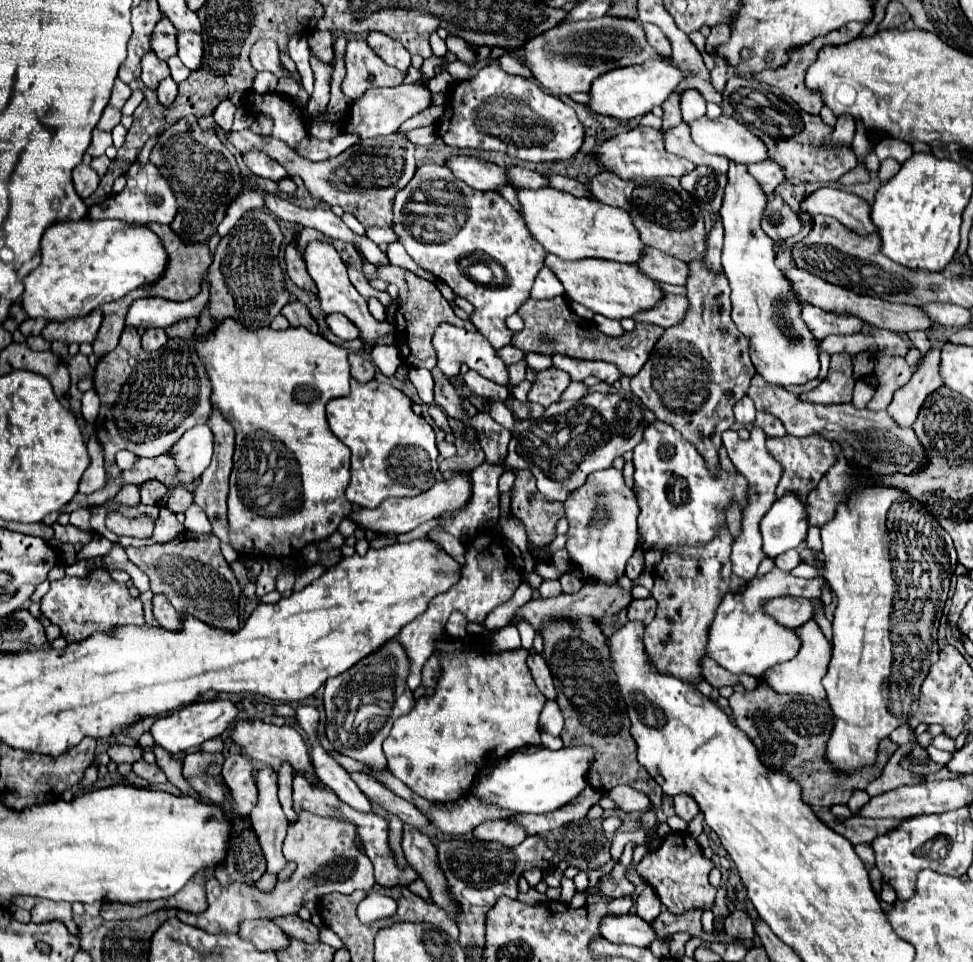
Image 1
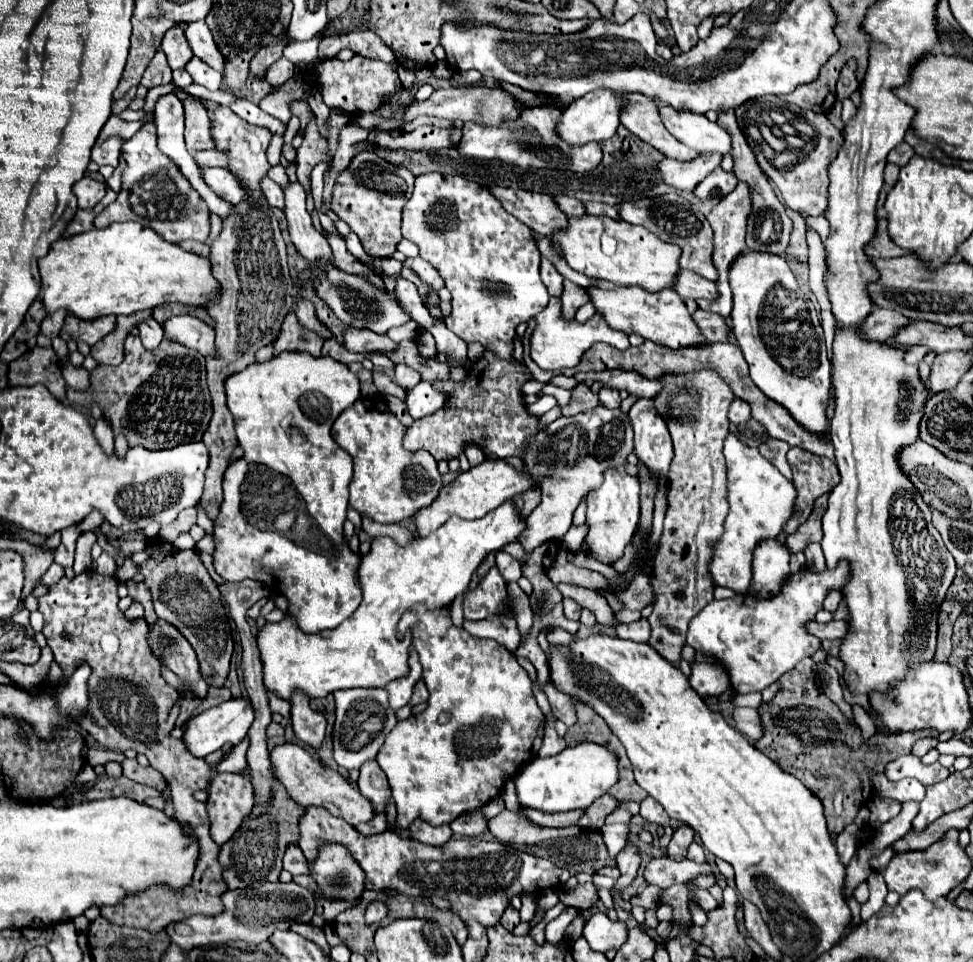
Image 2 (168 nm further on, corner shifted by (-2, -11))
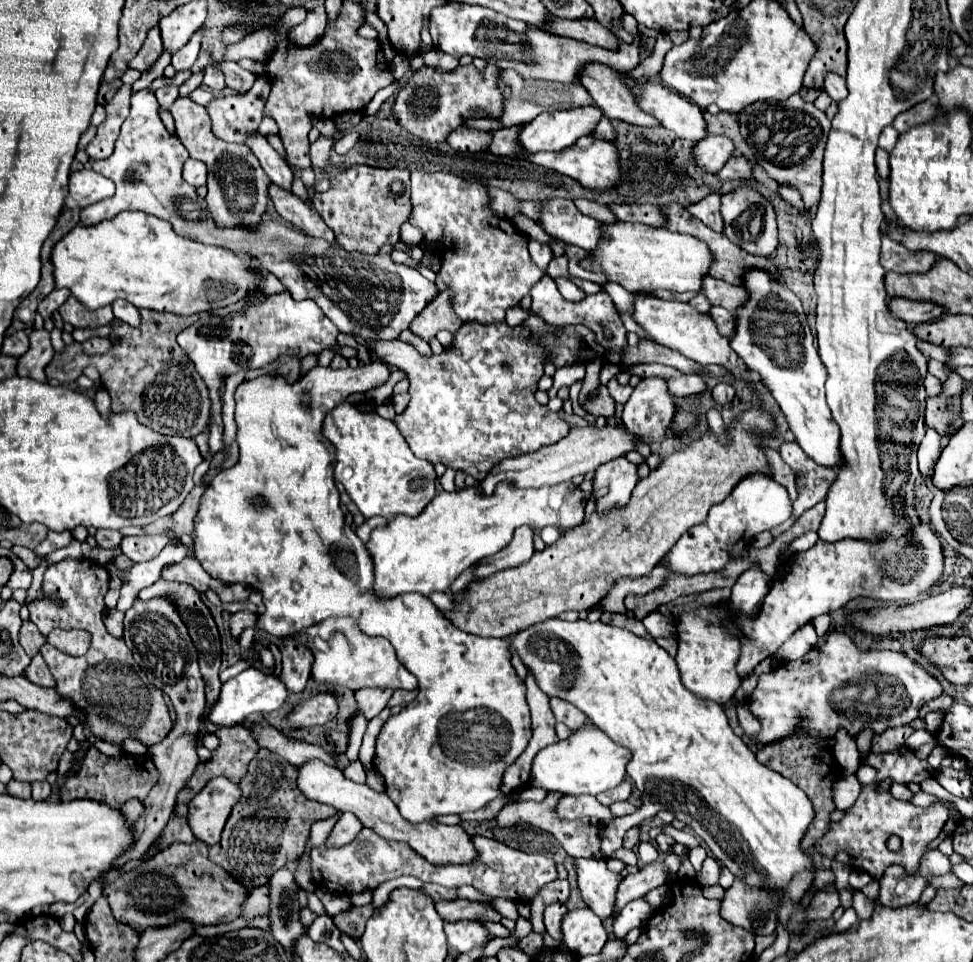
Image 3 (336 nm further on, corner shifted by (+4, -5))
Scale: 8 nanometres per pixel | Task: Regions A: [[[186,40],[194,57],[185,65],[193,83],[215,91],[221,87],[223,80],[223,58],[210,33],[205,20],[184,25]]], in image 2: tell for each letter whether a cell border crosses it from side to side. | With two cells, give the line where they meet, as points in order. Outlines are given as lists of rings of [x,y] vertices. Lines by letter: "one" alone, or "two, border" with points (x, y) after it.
A: two, border (194, 56), (198, 56), (221, 72)

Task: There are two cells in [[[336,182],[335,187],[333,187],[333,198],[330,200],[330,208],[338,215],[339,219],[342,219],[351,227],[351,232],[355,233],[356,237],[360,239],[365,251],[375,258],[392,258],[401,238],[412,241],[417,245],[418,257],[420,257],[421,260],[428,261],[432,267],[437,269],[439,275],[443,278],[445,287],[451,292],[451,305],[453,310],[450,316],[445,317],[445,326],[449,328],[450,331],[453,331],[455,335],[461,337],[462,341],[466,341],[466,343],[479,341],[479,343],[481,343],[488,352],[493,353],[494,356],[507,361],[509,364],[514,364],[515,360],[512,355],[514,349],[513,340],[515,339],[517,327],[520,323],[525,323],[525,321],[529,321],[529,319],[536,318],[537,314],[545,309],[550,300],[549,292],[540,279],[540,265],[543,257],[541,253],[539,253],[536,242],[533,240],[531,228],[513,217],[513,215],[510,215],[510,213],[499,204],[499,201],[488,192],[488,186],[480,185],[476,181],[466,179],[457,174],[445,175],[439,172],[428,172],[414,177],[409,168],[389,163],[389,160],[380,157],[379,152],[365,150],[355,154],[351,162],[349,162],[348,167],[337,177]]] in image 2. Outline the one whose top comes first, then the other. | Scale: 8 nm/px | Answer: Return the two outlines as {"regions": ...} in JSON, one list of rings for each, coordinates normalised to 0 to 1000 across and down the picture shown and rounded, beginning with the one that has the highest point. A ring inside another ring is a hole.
{"regions":[[[[371,157],[346,184],[339,216],[361,236],[379,265],[403,268],[413,247],[413,218],[423,203],[425,187],[420,175],[400,169],[390,158]]],[[[440,179],[427,184],[423,203],[416,214],[414,214],[412,240],[413,247],[419,248],[419,251],[423,251],[429,255],[430,267],[432,267],[433,270],[440,271],[444,278],[449,280],[449,283],[455,289],[457,298],[464,304],[464,317],[466,322],[462,328],[457,330],[457,339],[461,341],[462,344],[466,344],[468,348],[474,350],[475,354],[479,354],[479,357],[492,354],[492,357],[494,357],[502,366],[507,367],[508,370],[521,375],[523,378],[528,378],[529,374],[526,369],[528,363],[527,353],[529,352],[531,340],[534,336],[540,336],[540,334],[544,334],[544,332],[551,331],[552,326],[560,321],[565,312],[564,304],[555,290],[555,275],[558,267],[556,263],[554,263],[551,252],[548,249],[546,237],[527,226],[527,223],[524,223],[524,221],[513,212],[513,209],[502,200],[502,193],[493,192],[489,188],[479,186],[470,181],[457,182],[451,179]]]]}

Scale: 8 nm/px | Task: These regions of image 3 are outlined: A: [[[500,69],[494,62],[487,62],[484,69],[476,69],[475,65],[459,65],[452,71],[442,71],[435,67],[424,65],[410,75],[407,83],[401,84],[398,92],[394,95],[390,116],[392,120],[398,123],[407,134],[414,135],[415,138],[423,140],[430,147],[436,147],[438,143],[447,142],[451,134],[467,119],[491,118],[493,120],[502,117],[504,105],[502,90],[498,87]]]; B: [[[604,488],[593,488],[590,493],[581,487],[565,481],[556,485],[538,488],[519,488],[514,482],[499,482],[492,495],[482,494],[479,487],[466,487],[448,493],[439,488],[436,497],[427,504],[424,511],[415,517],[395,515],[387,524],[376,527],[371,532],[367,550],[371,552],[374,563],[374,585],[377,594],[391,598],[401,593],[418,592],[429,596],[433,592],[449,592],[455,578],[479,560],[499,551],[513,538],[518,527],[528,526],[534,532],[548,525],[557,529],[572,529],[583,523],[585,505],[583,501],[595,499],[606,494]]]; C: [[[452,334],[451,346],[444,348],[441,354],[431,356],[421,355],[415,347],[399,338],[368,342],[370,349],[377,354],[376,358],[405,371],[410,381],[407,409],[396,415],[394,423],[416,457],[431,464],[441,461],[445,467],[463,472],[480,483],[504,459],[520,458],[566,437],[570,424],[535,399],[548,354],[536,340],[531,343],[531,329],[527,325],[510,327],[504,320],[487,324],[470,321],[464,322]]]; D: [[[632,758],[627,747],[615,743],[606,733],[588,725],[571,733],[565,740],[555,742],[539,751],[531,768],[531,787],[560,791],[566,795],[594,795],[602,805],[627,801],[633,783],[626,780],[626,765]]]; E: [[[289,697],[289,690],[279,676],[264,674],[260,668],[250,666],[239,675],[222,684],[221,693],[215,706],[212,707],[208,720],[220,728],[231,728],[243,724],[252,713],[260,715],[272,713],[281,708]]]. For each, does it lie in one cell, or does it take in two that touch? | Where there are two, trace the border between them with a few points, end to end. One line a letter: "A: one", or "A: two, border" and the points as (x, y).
A: one
B: one
C: one
D: two, border (625, 780), (623, 779), (616, 786), (604, 790), (596, 796)
E: one

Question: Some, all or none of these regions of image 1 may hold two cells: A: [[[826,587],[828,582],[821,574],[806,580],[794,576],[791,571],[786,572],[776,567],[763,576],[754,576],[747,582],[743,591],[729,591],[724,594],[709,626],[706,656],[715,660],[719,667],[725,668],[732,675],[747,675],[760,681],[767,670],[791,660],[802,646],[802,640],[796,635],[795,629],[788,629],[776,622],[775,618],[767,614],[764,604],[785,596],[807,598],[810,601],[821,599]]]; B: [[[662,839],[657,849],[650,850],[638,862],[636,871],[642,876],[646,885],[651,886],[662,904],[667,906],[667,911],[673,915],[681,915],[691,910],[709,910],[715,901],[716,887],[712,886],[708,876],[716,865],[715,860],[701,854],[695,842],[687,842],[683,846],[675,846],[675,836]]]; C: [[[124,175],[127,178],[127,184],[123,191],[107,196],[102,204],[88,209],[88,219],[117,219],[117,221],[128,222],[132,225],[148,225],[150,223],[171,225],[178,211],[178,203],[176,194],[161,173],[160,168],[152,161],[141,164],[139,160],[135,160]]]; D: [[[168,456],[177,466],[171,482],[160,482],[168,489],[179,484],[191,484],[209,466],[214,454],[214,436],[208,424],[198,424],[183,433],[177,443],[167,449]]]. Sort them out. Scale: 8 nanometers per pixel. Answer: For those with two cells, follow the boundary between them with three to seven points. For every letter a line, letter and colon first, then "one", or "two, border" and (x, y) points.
A: one
B: one
C: one
D: one

